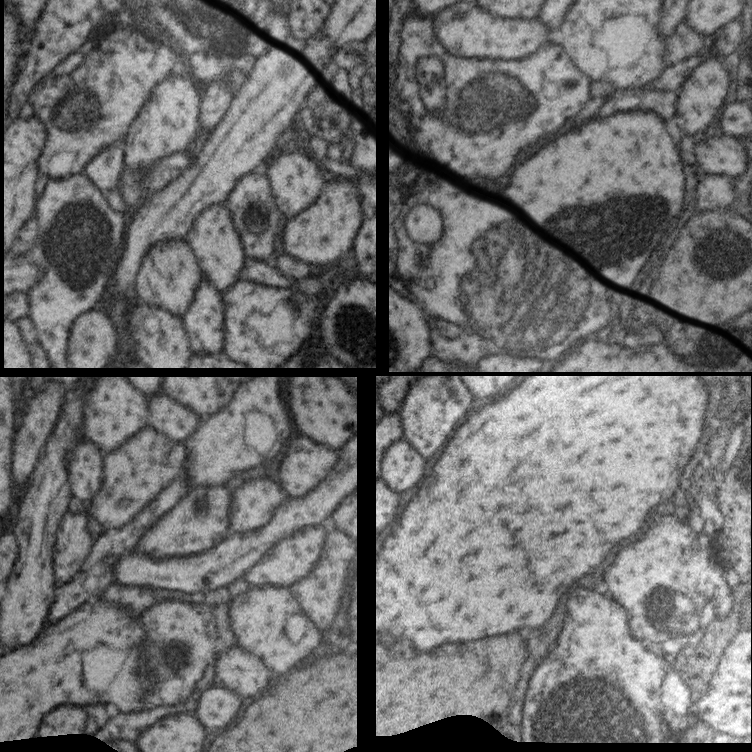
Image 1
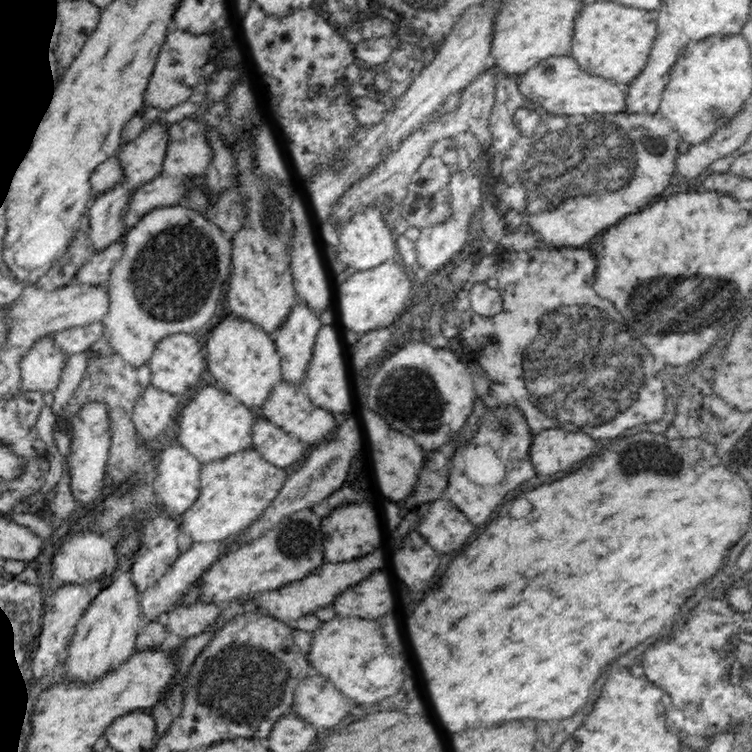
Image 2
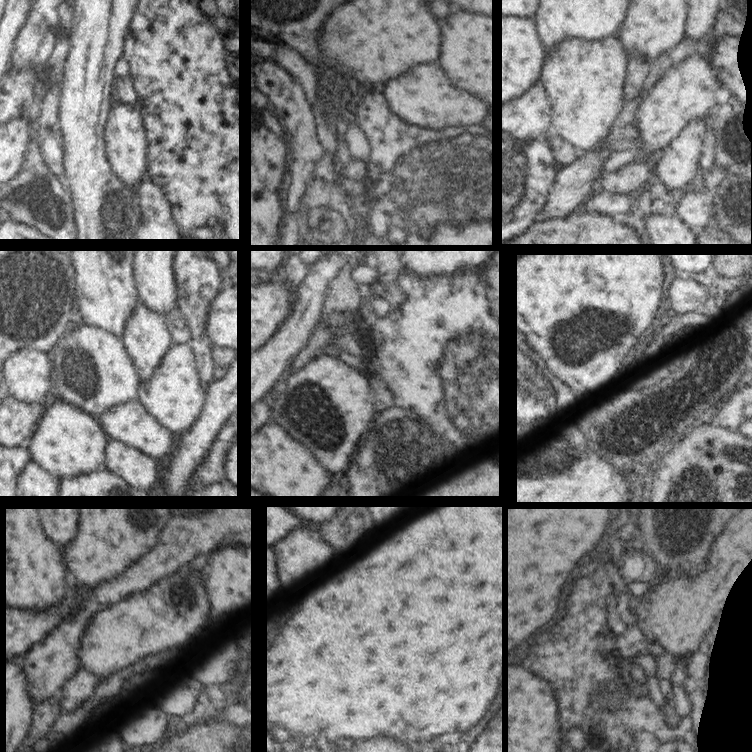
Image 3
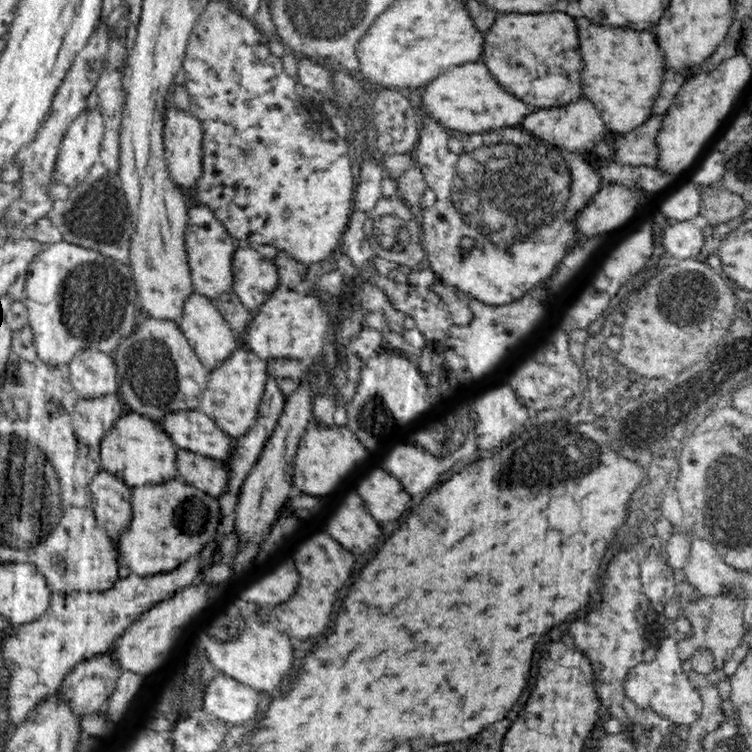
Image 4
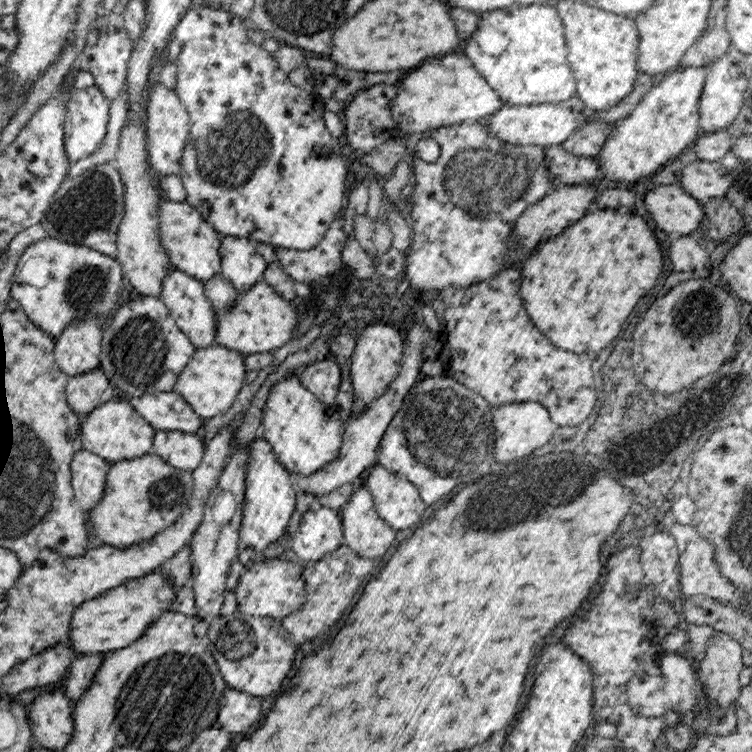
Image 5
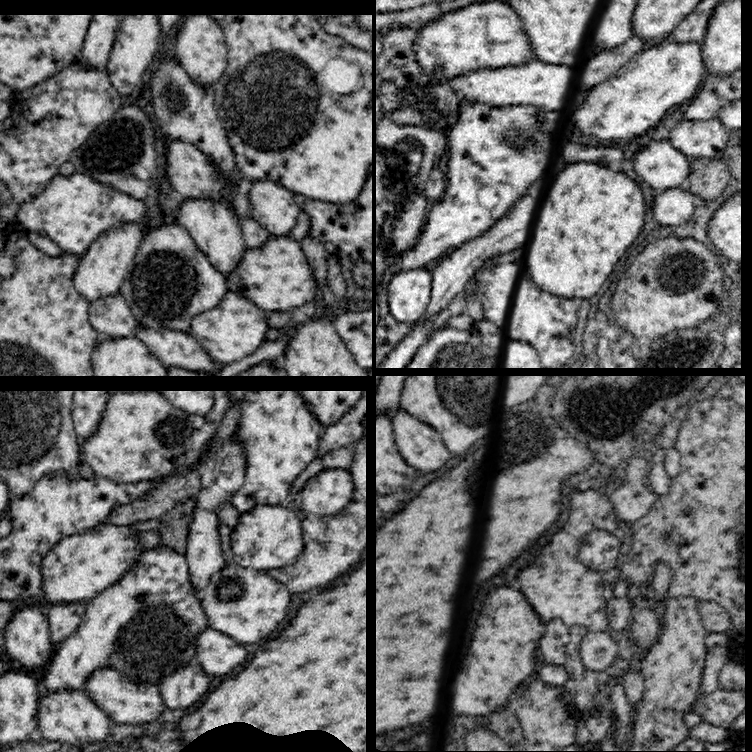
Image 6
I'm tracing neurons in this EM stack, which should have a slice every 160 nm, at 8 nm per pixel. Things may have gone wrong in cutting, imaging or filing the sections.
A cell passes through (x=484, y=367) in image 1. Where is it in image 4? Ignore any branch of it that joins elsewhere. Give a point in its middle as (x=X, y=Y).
(x=498, y=414)

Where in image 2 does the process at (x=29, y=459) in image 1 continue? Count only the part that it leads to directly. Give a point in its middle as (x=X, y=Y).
(x=154, y=413)

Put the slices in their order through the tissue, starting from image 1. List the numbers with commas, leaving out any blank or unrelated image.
1, 2, 3, 4, 5, 6

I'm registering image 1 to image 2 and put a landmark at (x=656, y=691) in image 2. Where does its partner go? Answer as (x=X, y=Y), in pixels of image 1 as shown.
(x=613, y=602)

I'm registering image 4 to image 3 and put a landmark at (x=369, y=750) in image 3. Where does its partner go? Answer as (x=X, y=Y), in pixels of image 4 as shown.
(x=415, y=746)

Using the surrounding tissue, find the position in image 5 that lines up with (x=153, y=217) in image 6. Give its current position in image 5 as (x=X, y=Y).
(x=121, y=276)

